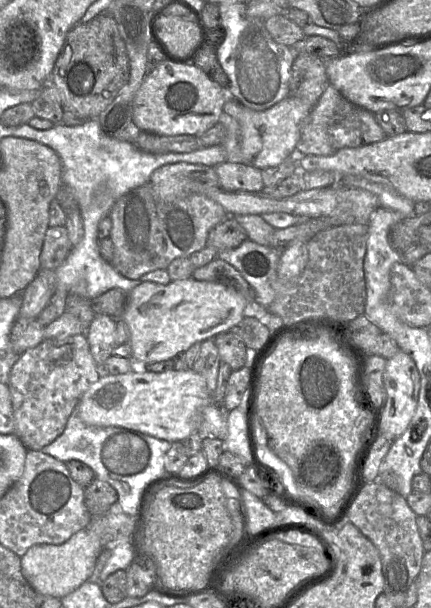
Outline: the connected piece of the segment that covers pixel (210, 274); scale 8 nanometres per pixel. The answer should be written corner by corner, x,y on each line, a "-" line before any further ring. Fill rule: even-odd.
215,258
208,264
195,268
192,277
198,281
211,281
241,294
248,302
255,301
255,293
241,273
228,262

